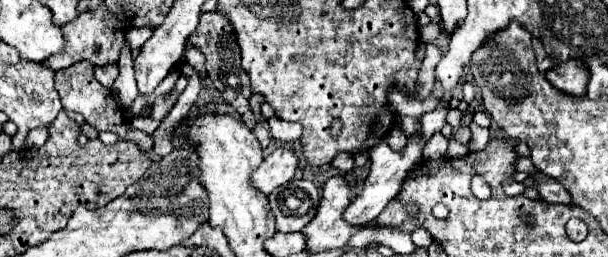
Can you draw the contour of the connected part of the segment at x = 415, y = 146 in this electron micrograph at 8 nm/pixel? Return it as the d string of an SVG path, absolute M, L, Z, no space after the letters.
M439 106L439 108L437 108L435 112L431 112L431 114L421 116L423 134L417 136L417 138L411 138L409 144L407 144L401 152L393 152L393 150L389 148L386 139L383 139L378 145L368 151L369 156L371 156L371 172L369 172L369 176L365 178L363 190L359 192L359 196L357 196L357 198L345 208L345 212L343 212L343 220L345 220L347 224L351 224L351 226L365 226L365 224L369 224L373 218L377 218L377 216L383 212L383 208L397 196L397 192L399 192L399 188L401 188L407 172L409 172L415 164L419 164L427 140L429 140L437 130L443 128L445 116L447 116L447 110L445 110L443 106Z

